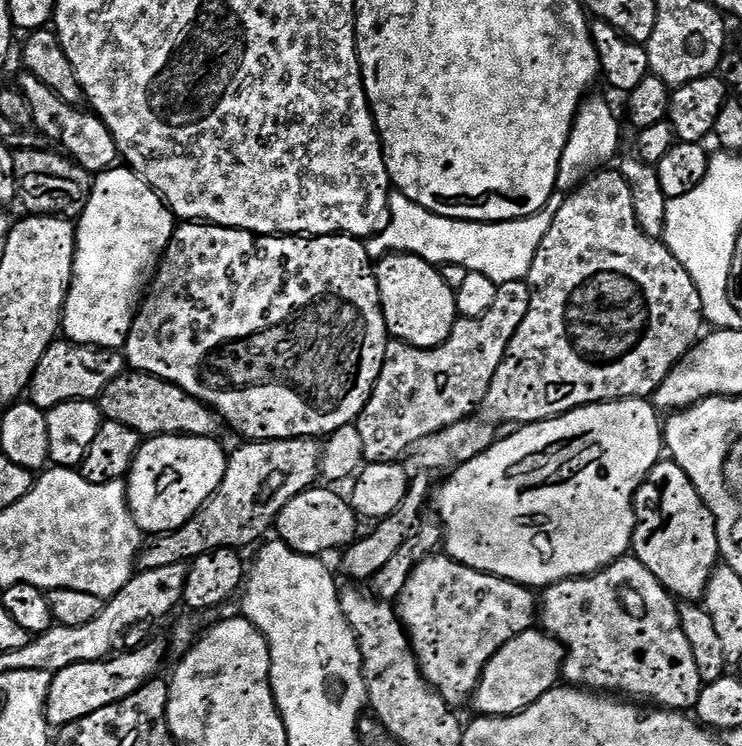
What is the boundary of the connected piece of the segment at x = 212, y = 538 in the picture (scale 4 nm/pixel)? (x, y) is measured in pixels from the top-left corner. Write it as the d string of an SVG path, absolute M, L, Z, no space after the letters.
M303 436L289 440L254 440L241 445L231 449L228 469L216 493L178 530L161 535L156 548L143 549L144 568L191 562L219 548L244 550L247 544L255 545L264 538L259 536L266 535L275 525L282 506L317 483L322 451L319 439Z

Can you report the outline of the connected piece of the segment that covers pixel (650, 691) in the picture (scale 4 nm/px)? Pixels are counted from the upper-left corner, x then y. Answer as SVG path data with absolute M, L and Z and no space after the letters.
M626 555L593 576L577 576L574 580L548 585L543 589L538 604L538 620L543 631L564 645L562 676L569 685L583 686L601 694L623 694L628 698L638 696L649 700L652 703L649 705L660 710L695 709L705 682L698 674L694 650L690 642L686 642L686 634L680 625L677 601L635 555Z

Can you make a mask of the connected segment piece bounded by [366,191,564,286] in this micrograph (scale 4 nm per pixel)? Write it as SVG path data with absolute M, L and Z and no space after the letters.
M393 191L388 197L385 226L367 241L366 247L372 258L405 252L407 256L417 256L437 266L457 264L468 272L486 274L486 278L499 286L527 277L534 254L538 254L538 246L542 246L542 238L546 238L546 230L550 230L550 222L554 222L554 214L558 214L563 201L563 195L553 194L532 216L504 220L500 224L479 224L473 220L442 218Z

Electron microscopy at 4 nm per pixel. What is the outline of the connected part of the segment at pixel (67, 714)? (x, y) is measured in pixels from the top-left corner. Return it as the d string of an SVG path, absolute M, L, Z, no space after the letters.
M151 640L109 659L66 666L66 670L55 673L48 695L49 725L53 729L63 730L66 725L94 714L94 710L108 708L111 704L137 695L141 691L140 687L159 670L164 660L165 641L163 644L160 640Z

